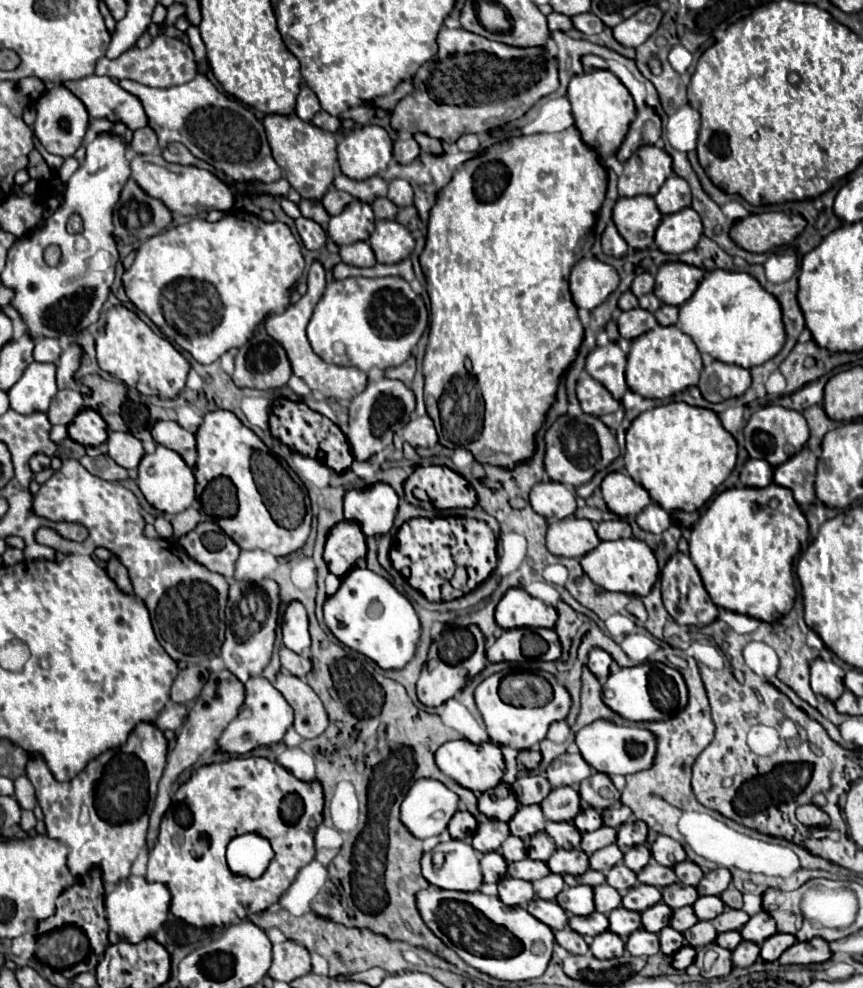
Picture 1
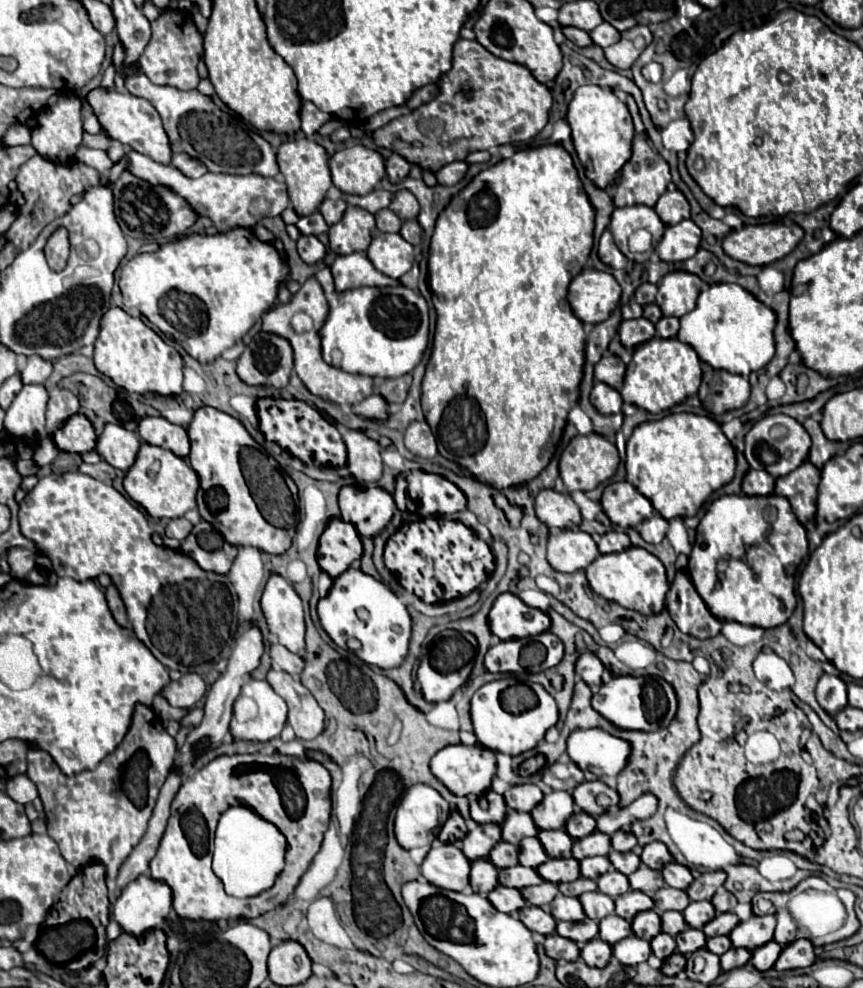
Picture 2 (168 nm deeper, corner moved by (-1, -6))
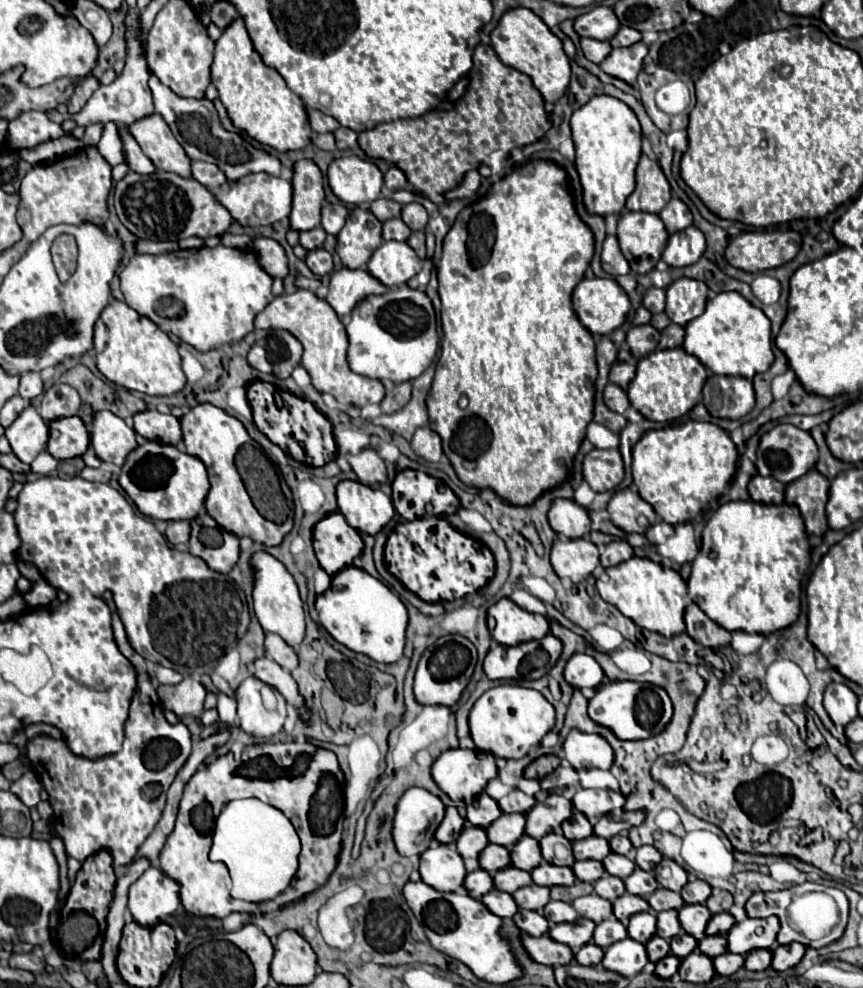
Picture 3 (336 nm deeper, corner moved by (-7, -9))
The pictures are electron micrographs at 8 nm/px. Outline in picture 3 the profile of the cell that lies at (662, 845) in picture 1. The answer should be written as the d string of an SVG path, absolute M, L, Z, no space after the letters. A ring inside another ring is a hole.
M641 846L637 848L635 864L647 872L655 872L655 866L663 860L663 854L655 846Z

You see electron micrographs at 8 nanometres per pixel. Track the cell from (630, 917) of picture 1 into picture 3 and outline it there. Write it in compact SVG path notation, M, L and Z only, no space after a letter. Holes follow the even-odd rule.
M609 918L609 920L603 920L597 924L595 934L593 934L593 942L605 950L615 942L625 940L627 936L629 936L627 928L617 918Z

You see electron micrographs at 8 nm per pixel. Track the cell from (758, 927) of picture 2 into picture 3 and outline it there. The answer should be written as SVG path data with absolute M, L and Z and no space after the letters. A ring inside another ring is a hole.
M769 916L769 918L761 918L761 920L747 918L745 922L735 924L727 932L729 952L747 954L757 948L775 950L777 934L779 934L779 918L777 916Z

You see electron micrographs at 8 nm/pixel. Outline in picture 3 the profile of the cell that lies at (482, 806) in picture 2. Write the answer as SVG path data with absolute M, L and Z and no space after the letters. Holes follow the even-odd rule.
M479 794L473 802L467 804L467 820L479 828L487 828L501 814L503 812L499 810L499 804L487 794Z

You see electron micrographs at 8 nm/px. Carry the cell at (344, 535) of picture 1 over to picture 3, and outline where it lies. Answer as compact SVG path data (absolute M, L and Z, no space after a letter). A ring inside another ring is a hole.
M333 512L313 528L315 554L321 568L333 576L339 570L353 564L353 560L363 552L363 540L347 520Z

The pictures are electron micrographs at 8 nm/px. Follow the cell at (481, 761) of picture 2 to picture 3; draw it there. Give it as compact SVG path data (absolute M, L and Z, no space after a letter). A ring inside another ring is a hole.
M447 750L431 768L433 780L451 800L469 800L479 796L487 782L497 776L495 756L479 750Z

